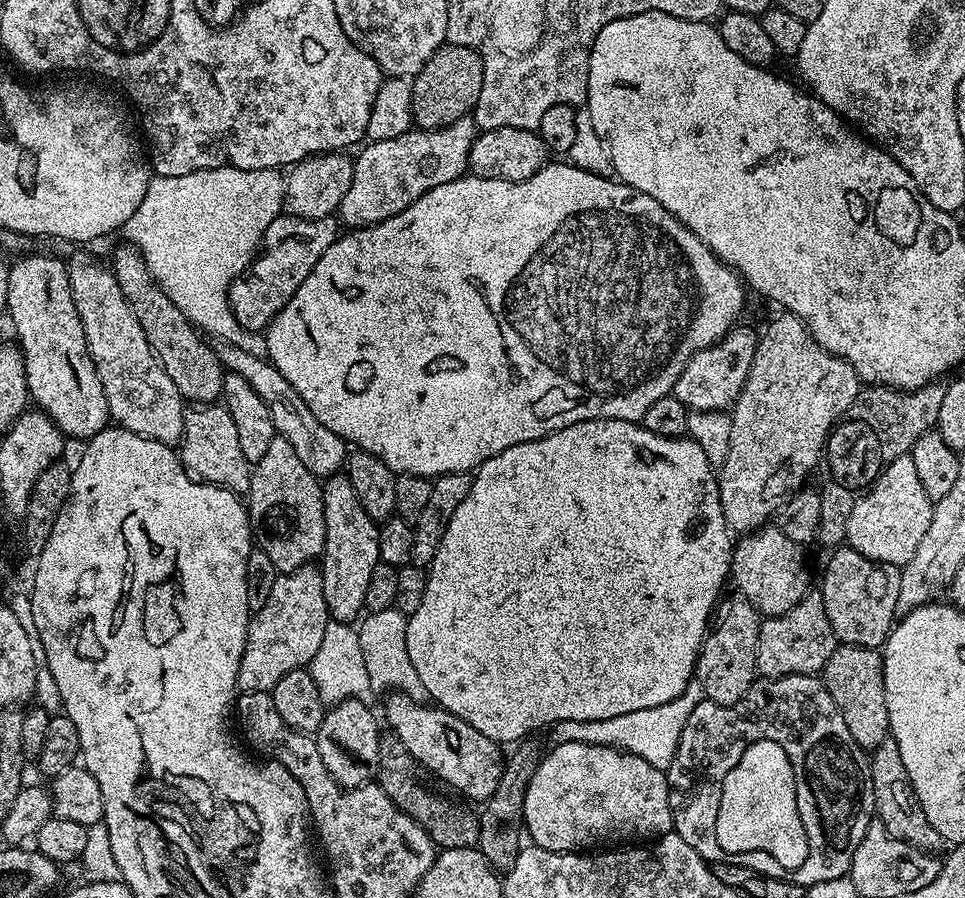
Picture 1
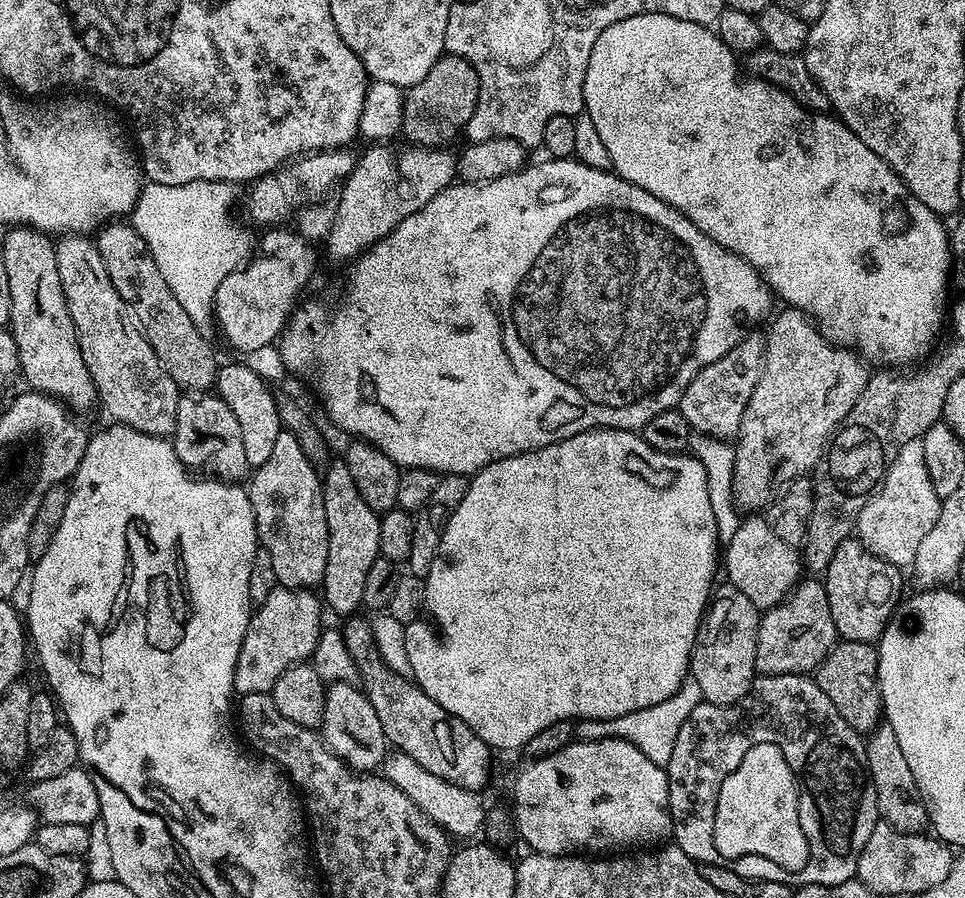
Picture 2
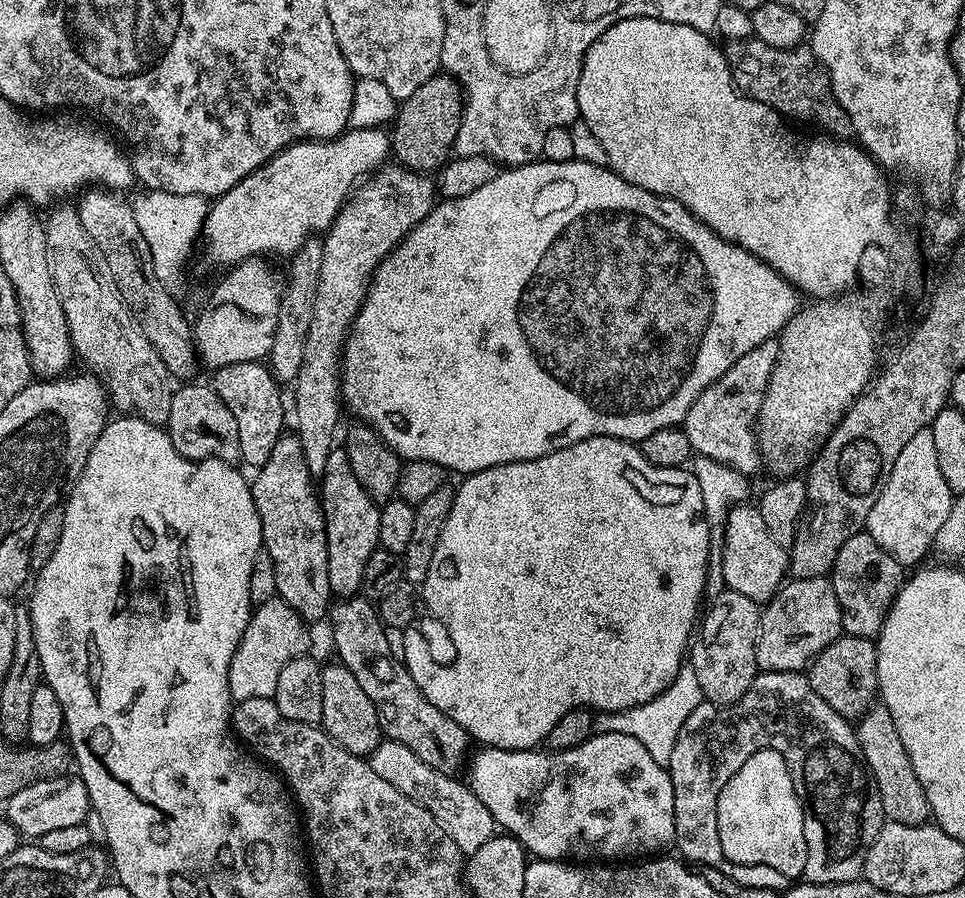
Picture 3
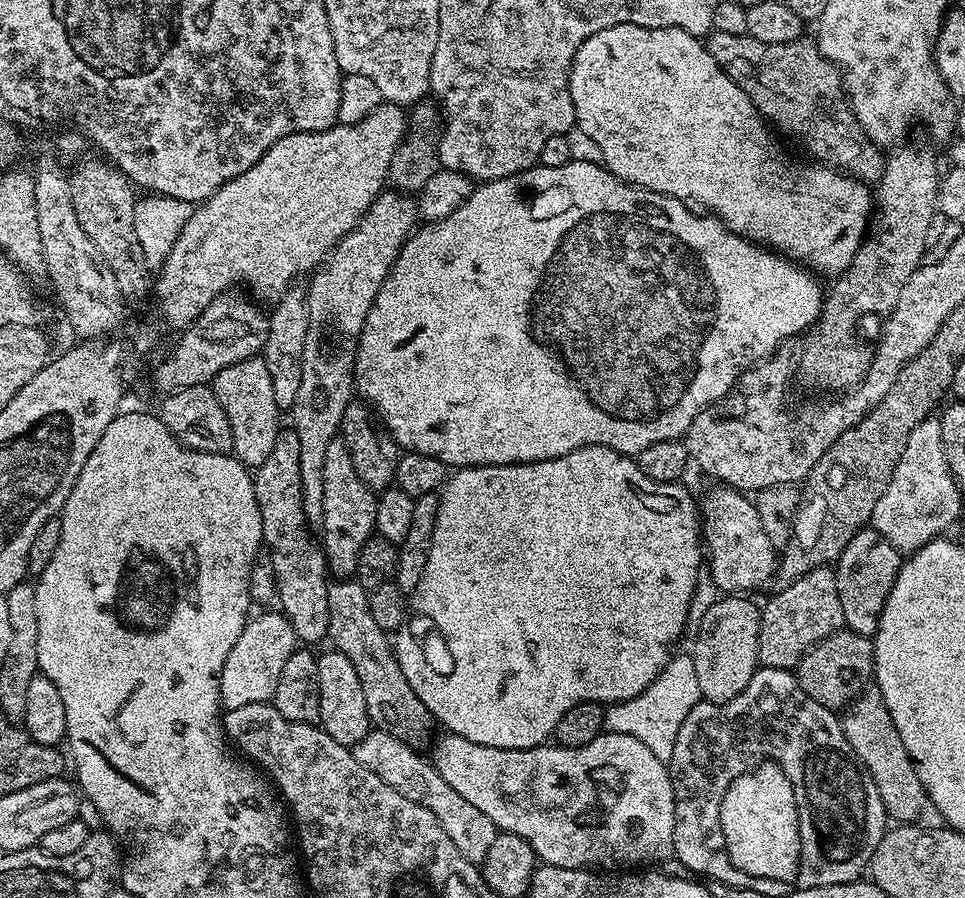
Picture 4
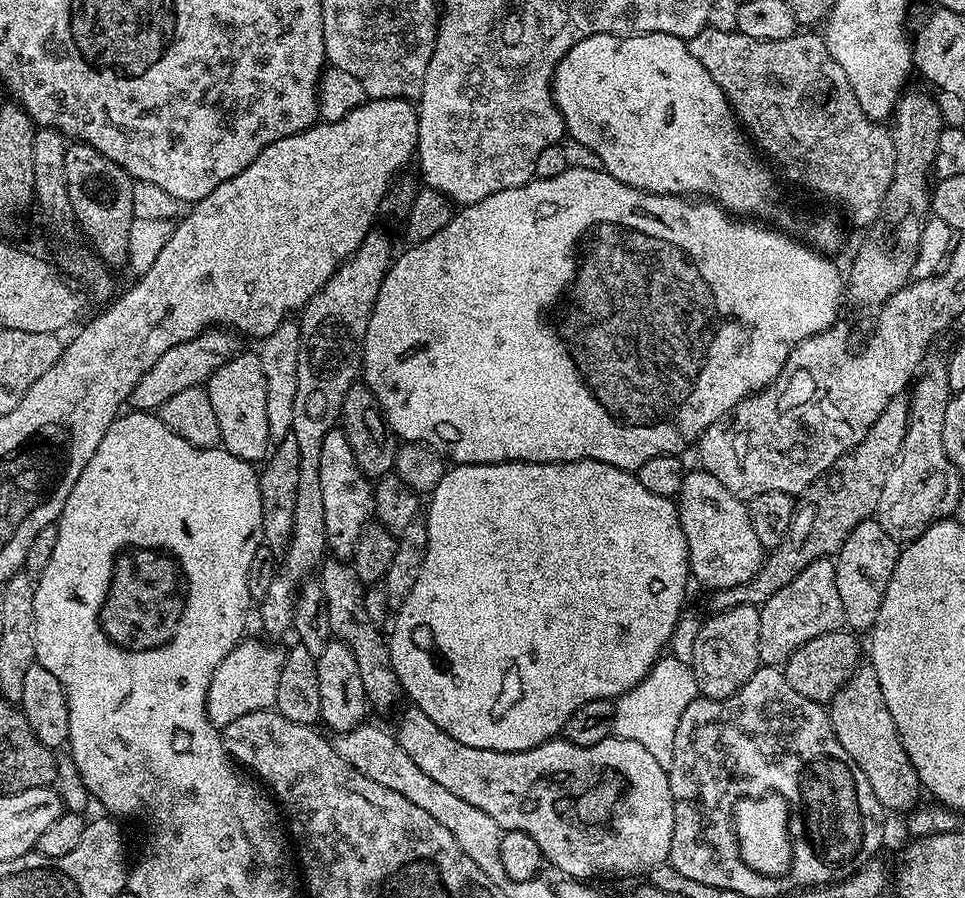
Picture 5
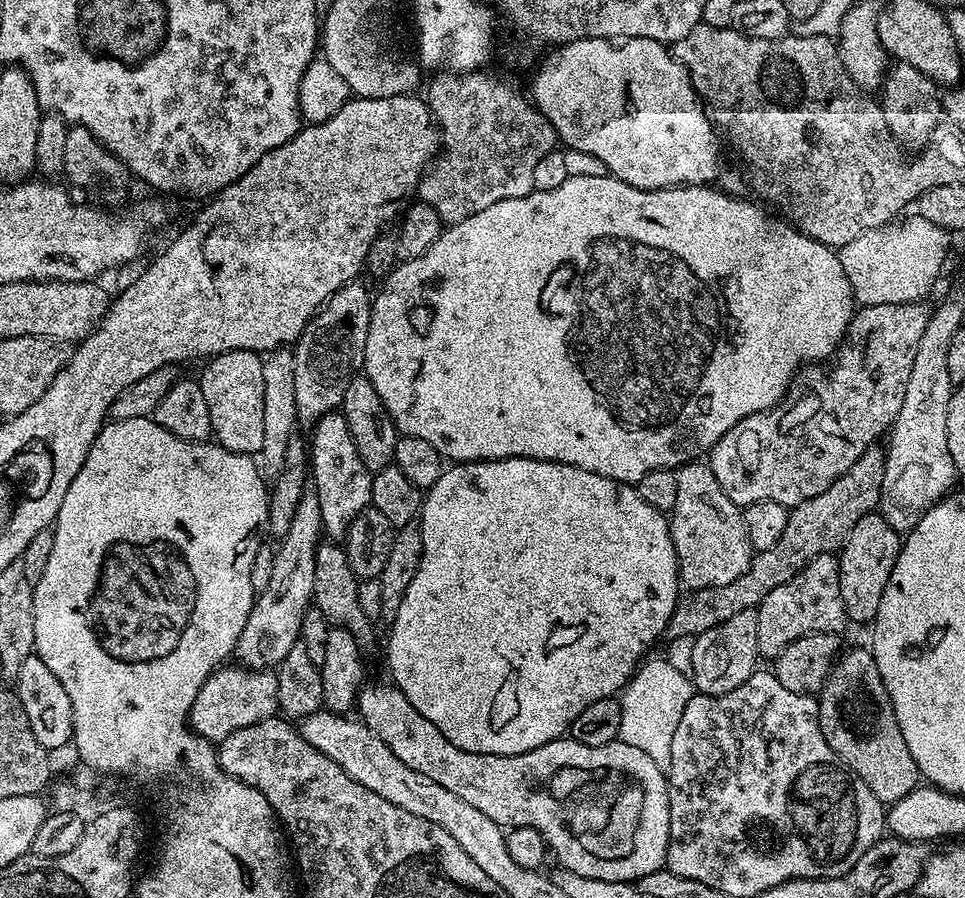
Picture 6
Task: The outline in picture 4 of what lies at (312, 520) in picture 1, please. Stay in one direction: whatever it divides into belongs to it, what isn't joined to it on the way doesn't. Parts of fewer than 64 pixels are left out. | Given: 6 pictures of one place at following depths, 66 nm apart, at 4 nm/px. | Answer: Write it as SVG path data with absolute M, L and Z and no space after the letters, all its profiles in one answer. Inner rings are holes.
M290 426L285 427L278 434L274 442L274 450L270 450L270 458L262 462L260 468L255 469L254 483L256 485L256 501L258 510L262 514L263 543L267 551L272 553L274 570L276 571L276 594L279 611L294 626L297 641L304 646L316 644L327 637L330 626L330 602L328 601L328 585L330 573L328 562L324 558L323 547L312 541L313 529L308 527L308 519L302 510L302 478L298 467L298 434Z

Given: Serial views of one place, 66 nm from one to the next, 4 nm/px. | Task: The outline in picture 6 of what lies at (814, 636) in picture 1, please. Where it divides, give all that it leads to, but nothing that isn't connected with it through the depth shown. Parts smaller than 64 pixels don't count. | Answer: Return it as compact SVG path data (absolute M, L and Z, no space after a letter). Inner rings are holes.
M835 555L819 556L809 562L790 582L774 586L766 598L762 598L758 614L758 650L761 657L775 658L790 642L803 636L819 632L843 633L844 624L849 623L842 606L840 585L840 561Z

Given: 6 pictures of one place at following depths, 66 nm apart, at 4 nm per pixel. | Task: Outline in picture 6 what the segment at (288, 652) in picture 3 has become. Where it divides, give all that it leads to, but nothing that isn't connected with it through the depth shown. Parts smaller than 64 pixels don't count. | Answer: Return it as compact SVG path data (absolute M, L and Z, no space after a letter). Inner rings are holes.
M228 667L217 668L198 690L198 698L194 698L190 727L203 740L225 740L234 730L242 730L242 726L254 726L254 722L271 720L277 715L280 703L275 671Z

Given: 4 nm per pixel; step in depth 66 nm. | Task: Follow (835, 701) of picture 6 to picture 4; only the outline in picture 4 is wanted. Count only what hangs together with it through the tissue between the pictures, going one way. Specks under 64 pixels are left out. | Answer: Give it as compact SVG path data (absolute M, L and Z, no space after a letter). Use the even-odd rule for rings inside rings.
M875 686L865 687L864 691L843 709L842 723L846 742L854 750L865 772L878 786L878 794L882 798L882 806L893 821L900 824L911 824L919 821L924 808L929 807L928 795L918 778L918 770L906 750L902 746L902 738L894 726L894 718L890 718L890 710L886 710L886 702L880 689Z

